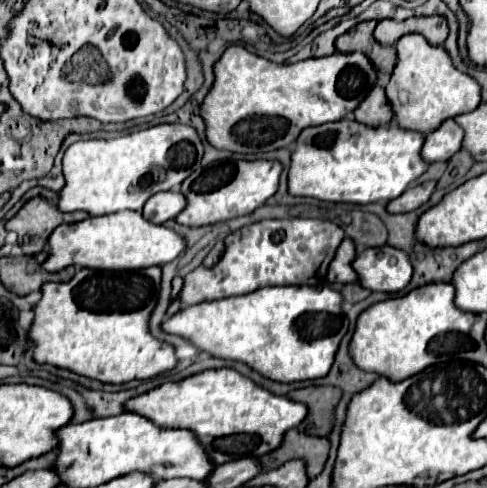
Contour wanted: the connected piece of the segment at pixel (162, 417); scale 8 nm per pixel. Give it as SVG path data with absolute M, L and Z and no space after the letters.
M234 368L204 370L180 382L166 382L138 398L128 400L126 410L152 418L158 426L188 428L196 432L198 440L216 464L246 456L258 458L280 448L284 434L308 416L308 408L302 402L274 394Z

